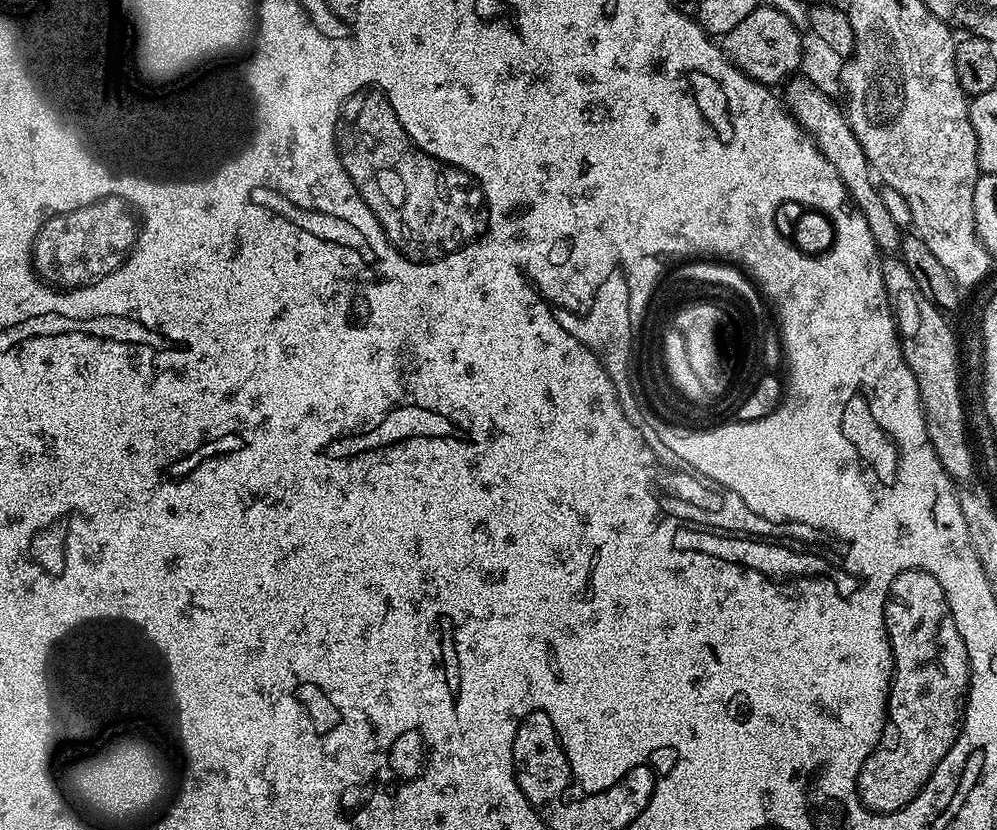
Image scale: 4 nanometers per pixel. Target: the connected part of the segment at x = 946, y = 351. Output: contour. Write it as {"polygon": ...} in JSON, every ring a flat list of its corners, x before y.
{"polygon":[[888,258,882,263,884,285,892,301,892,315,896,318,896,330,900,333,900,349,904,351,906,362,918,382,920,405,924,407,924,421,928,431,928,441,938,454,940,464,953,481,968,480,977,475,977,461,974,459,974,448,970,443,968,425,966,423,966,403,962,391,962,359,961,346,953,325,948,325,949,318,936,306,926,292,918,288,918,283,910,274,910,270,900,258]]}

